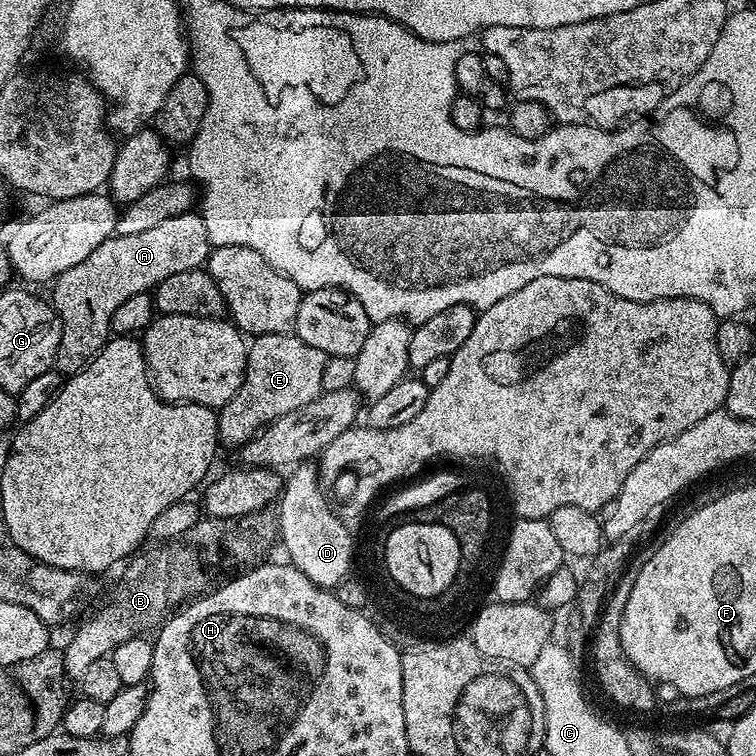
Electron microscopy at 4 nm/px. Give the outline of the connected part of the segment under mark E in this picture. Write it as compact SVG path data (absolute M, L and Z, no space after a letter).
M283 332L282 334L266 334L265 336L257 336L248 345L248 361L246 362L246 370L242 378L242 386L238 386L238 394L234 394L234 398L230 398L230 402L226 402L218 409L216 418L216 434L221 445L233 444L239 446L246 443L247 440L252 439L257 432L275 422L278 418L282 418L282 414L290 414L290 410L298 410L298 406L306 406L306 402L314 402L314 398L320 395L322 386L322 370L326 370L326 362L329 356L322 350L314 350L314 346L306 346L306 342L302 342L295 334Z

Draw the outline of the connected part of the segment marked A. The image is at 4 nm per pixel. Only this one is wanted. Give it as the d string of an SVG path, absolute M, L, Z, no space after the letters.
M199 211L183 212L174 218L166 218L154 230L146 230L142 234L112 235L98 250L92 251L87 258L82 258L78 266L70 266L51 285L50 303L60 317L60 341L54 361L55 371L67 378L78 374L94 359L110 339L112 332L112 315L126 298L134 298L134 294L151 293L173 274L182 274L182 270L203 269L208 259L210 245L206 234L206 222L202 222Z

